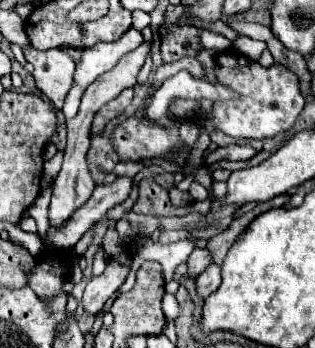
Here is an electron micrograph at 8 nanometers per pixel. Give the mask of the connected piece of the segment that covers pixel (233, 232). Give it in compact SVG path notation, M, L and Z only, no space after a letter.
M283 193L283 195L279 195L279 197L271 199L271 201L257 203L257 207L249 209L245 215L241 215L239 219L235 219L225 231L221 231L219 235L211 237L211 239L207 241L207 245L209 245L209 249L213 251L213 263L219 263L219 265L223 263L223 259L225 259L225 255L227 255L231 243L245 231L245 227L247 227L257 215L261 215L261 213L273 209L273 207L281 207L281 205L283 205L285 201L289 201L289 199L291 199L291 195L289 195L289 193Z

